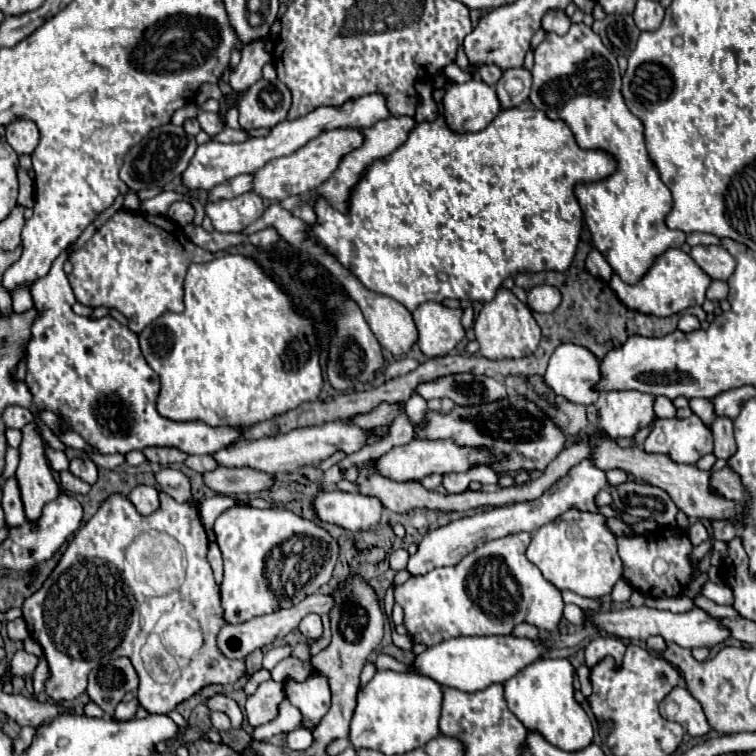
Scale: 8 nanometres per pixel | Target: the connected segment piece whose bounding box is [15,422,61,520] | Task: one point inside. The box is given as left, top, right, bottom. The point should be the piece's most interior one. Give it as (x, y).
(37, 486)

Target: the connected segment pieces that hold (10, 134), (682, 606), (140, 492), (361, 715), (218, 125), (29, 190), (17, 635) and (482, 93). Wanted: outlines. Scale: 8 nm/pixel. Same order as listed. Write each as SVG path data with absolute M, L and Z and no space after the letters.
M17 118L5 128L7 142L17 154L31 154L39 144L39 130L31 120Z
M647 596L645 598L645 606L649 608L657 608L657 610L669 610L669 612L687 612L693 606L691 598L685 596L675 596L675 598L655 598L655 596Z
M137 486L131 490L129 494L129 500L133 502L135 510L143 516L147 514L153 514L161 502L159 502L159 490L157 488L151 488L151 486Z
M377 670L375 676L357 692L357 706L349 732L351 744L357 750L373 748L383 754L405 754L423 748L439 734L437 722L441 716L441 696L441 686L427 676Z
M199 112L199 116L197 116L197 120L199 120L199 124L201 124L201 128L209 134L209 136L215 136L217 132L221 132L221 128L225 126L221 120L219 120L219 116L215 114L215 112Z
M17 166L17 178L19 178L19 204L21 206L33 206L33 180L29 174Z
M15 618L15 620L11 620L11 624L7 626L7 632L9 632L9 636L15 638L15 640L25 640L25 638L29 636L23 618Z
M469 80L453 84L443 100L445 116L449 116L449 128L455 132L479 132L501 112L501 102L495 88L483 80Z

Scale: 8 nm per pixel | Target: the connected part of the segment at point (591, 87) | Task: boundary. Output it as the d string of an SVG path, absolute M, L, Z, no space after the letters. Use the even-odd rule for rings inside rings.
M579 22L571 24L569 32L563 36L555 32L547 34L535 48L535 66L531 74L531 104L543 110L547 118L563 120L571 128L579 148L603 150L617 162L609 178L577 184L575 196L595 248L607 258L621 280L635 284L665 248L679 248L685 242L685 234L665 226L665 214L673 208L673 198L647 152L641 120L625 106L617 58L603 46L591 26ZM569 84L579 84L573 96L569 94Z

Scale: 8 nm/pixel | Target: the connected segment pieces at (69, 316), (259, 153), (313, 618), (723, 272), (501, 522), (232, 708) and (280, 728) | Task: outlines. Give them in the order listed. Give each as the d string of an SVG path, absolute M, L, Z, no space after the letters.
M65 252L53 262L49 274L37 280L31 286L33 306L37 310L37 318L31 326L31 338L27 342L27 386L33 394L33 402L39 410L47 408L55 412L59 418L67 420L71 428L81 434L91 446L95 446L101 454L127 454L131 450L143 450L147 446L175 446L189 454L213 454L217 448L225 448L237 442L243 434L243 426L209 426L205 422L173 422L163 418L157 408L157 374L145 362L137 336L121 326L115 318L105 316L101 320L91 320L85 316L77 316L72 310L76 302L73 290L63 272L63 262L67 260Z
M375 92L375 94L351 98L351 100L343 102L341 106L319 106L301 118L283 120L281 124L273 126L267 136L249 138L241 144L221 144L221 142L209 140L207 144L201 144L197 148L189 168L183 172L183 184L189 190L197 190L197 188L211 190L213 186L223 184L225 180L231 180L239 174L253 174L259 168L263 168L267 162L297 152L307 142L317 138L321 132L335 130L335 128L371 128L389 116L391 116L391 112L387 108L387 98L381 92Z
M317 614L305 616L305 618L301 620L301 624L299 624L299 630L301 630L301 634L305 634L307 638L317 640L317 638L321 636L321 632L323 632L323 628L321 628L321 618L319 618Z
M693 246L691 256L711 280L729 280L737 266L735 258L723 246Z
M583 460L581 464L571 468L565 478L557 480L541 498L537 498L533 502L491 508L487 512L479 512L479 514L473 514L473 516L459 518L459 520L455 520L455 522L451 522L447 526L441 526L441 528L429 532L421 540L419 550L413 556L409 556L409 562L407 562L405 570L411 576L423 576L423 574L427 574L433 568L453 566L463 556L473 552L473 548L479 548L481 544L485 544L489 540L495 540L495 538L501 538L501 536L507 536L507 534L513 534L513 532L535 532L541 524L547 524L549 520L559 518L569 508L579 508L579 510L589 510L589 512L603 512L607 518L619 516L611 508L597 508L595 506L595 494L601 488L607 488L605 472L601 472L599 468L589 464L589 460Z
M217 694L213 696L209 702L209 708L211 710L219 710L219 712L225 712L229 718L231 718L231 724L233 724L233 729L241 729L244 721L244 716L237 706L237 702L229 696L223 696L223 694Z
M285 698L281 704L279 704L279 710L277 710L277 716L263 724L263 726L257 726L253 730L253 736L251 740L253 742L263 742L263 740L271 740L273 736L277 734L283 734L285 730L291 732L295 728L299 728L299 722L301 722L301 714L297 712L297 708L293 708L293 704L289 704L289 700Z

